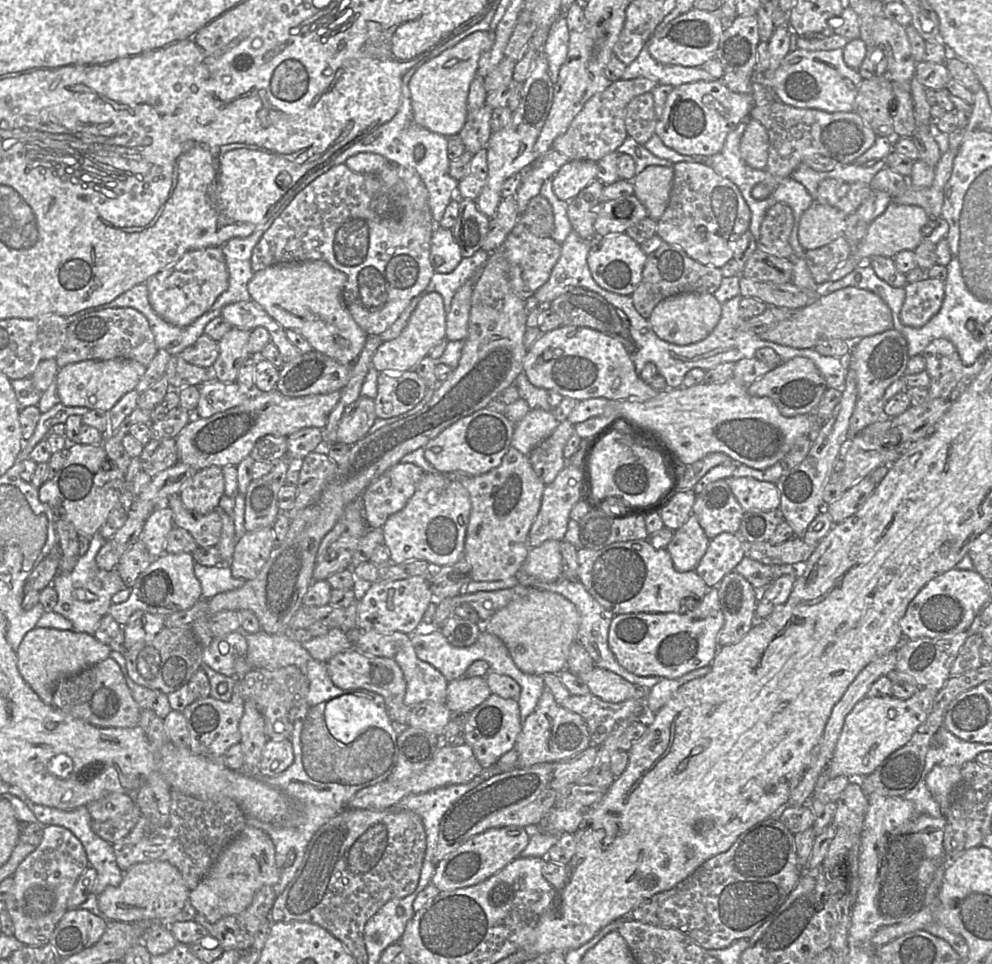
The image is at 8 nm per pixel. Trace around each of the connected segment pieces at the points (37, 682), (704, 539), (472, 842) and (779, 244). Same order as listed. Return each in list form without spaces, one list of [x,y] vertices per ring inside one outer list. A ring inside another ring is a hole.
[[[35,627],[23,637],[17,650],[17,666],[24,681],[47,705],[53,705],[55,686],[64,678],[110,657],[111,648],[97,640],[94,635],[59,630],[55,628]]]
[[[691,514],[686,523],[674,531],[673,538],[666,547],[674,569],[678,572],[695,571],[710,540],[696,516]]]
[[[519,826],[492,828],[477,834],[458,849],[445,856],[436,865],[431,884],[437,887],[440,892],[476,885],[493,876],[515,858],[519,857],[528,845],[530,835],[529,828]]]
[[[785,203],[774,204],[767,210],[761,223],[757,250],[778,258],[791,259],[793,250],[789,239],[793,224],[792,209]]]

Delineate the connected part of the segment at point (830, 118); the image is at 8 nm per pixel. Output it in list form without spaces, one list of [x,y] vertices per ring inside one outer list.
[[[769,100],[767,104],[754,104],[750,117],[766,128],[769,137],[768,173],[765,180],[752,189],[752,196],[757,200],[767,199],[781,180],[790,177],[800,164],[807,164],[818,172],[830,171],[838,164],[853,163],[877,139],[877,135],[855,111],[830,113]]]

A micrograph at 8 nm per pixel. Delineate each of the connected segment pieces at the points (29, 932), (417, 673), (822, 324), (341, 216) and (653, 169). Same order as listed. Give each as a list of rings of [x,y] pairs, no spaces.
[[[45,826],[42,838],[14,872],[13,888],[4,902],[14,926],[14,936],[27,946],[49,943],[56,925],[68,910],[68,897],[78,878],[89,866],[80,840],[63,826]]]
[[[362,631],[354,644],[354,647],[366,655],[390,658],[399,665],[406,682],[404,703],[408,707],[413,707],[414,705],[425,701],[446,704],[449,682],[436,668],[417,657],[410,635],[398,631],[392,633]]]
[[[845,287],[823,293],[811,304],[797,310],[789,319],[760,334],[760,338],[796,349],[813,348],[820,340],[839,338],[856,342],[861,338],[893,328],[892,313],[877,294],[856,287]]]
[[[343,163],[317,177],[292,199],[255,245],[251,268],[255,273],[279,263],[313,260],[329,263],[347,277],[343,300],[355,322],[367,336],[380,335],[429,284],[434,274],[430,242],[435,227],[429,193],[414,169],[388,163],[377,172],[357,173]]]
[[[648,166],[634,177],[634,195],[647,209],[649,218],[658,221],[663,215],[673,180],[673,168],[665,166]]]

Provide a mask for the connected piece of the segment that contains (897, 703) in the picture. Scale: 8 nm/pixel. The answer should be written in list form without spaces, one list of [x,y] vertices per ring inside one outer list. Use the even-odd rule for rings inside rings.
[[[919,688],[906,700],[898,699],[893,695],[866,696],[861,699],[845,718],[833,756],[826,767],[828,773],[833,777],[844,775],[852,780],[873,773],[890,754],[911,739],[927,718],[937,693],[928,688]]]

